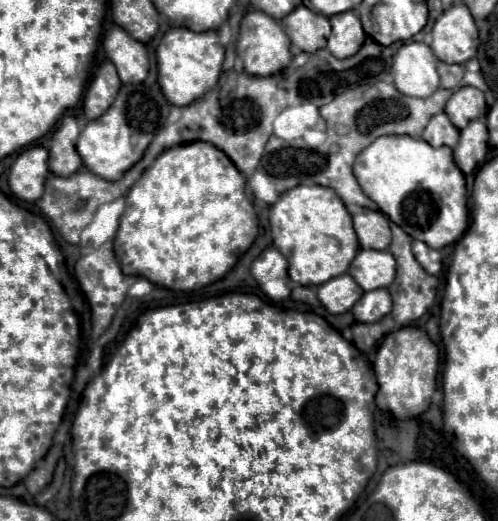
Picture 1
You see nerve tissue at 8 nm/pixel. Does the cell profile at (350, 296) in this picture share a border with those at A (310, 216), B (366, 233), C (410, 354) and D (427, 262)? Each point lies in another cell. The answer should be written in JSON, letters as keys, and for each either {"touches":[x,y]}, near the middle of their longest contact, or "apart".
{"A":{"touches":[331,278]},"B":"apart","C":"apart","D":"apart"}

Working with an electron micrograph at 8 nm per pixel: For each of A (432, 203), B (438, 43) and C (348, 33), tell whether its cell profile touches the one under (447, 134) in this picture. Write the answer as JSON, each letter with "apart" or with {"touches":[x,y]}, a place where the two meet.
{"A":{"touches":[435,146]},"B":"apart","C":"apart"}

